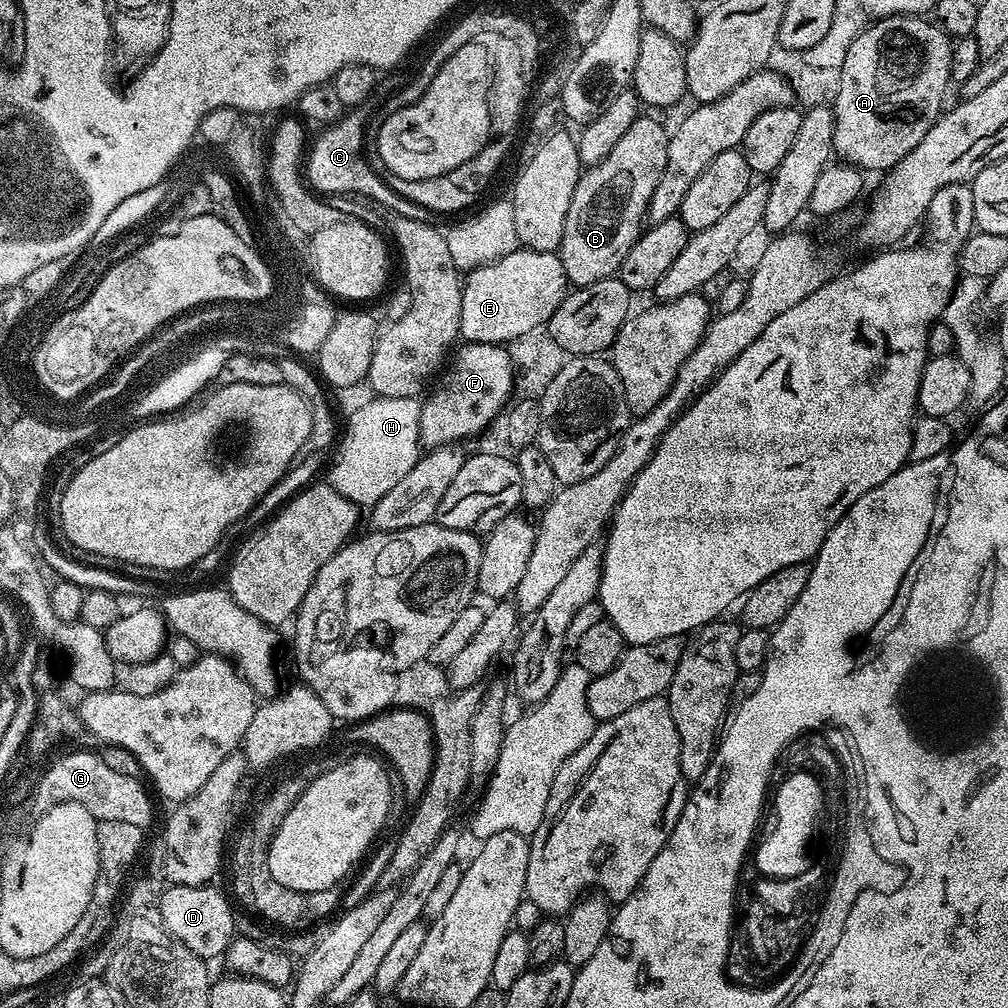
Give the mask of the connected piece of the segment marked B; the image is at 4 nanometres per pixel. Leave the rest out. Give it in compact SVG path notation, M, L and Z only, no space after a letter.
M641 114L636 117L634 126L630 126L630 130L626 130L626 134L618 138L614 150L610 150L610 154L606 154L602 162L581 171L580 185L574 190L574 198L570 198L570 210L566 210L566 226L562 230L562 242L558 249L562 270L566 270L569 285L581 288L590 282L605 280L606 277L619 273L622 258L630 254L630 246L634 246L640 236L654 186L658 186L662 170L666 170L669 135L669 129L664 129L654 117Z

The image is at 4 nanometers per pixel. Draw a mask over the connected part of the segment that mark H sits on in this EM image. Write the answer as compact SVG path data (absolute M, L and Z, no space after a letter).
M377 395L348 420L344 437L335 445L336 461L326 476L327 483L359 506L377 504L401 478L406 478L422 455L420 443L420 406L415 396L384 397Z

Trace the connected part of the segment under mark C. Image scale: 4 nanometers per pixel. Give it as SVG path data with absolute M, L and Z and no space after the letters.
M367 107L347 109L341 118L327 125L316 141L311 141L310 151L306 156L306 179L317 193L324 192L368 192L371 188L379 189L381 182L368 165L364 130L370 112Z

